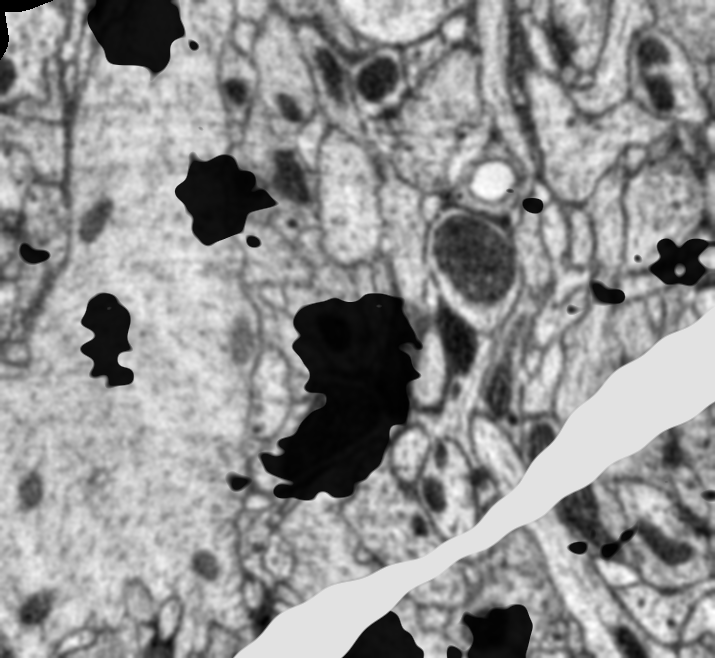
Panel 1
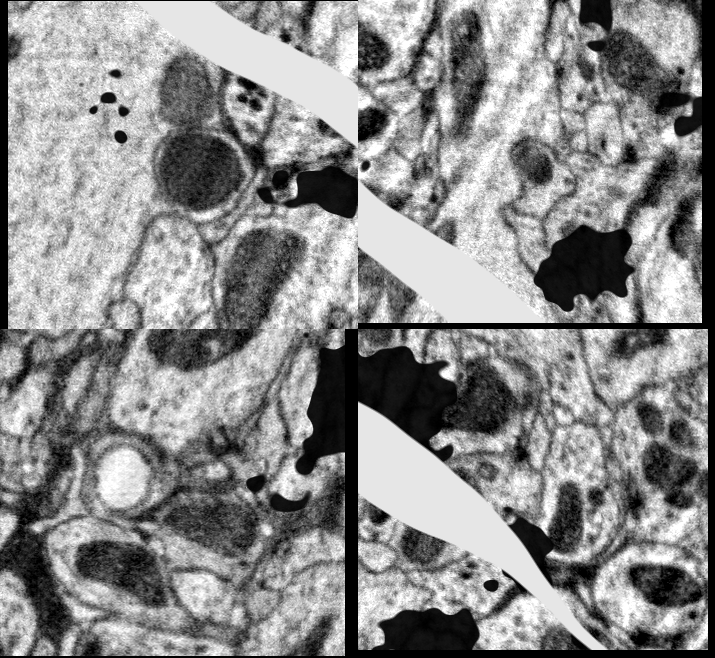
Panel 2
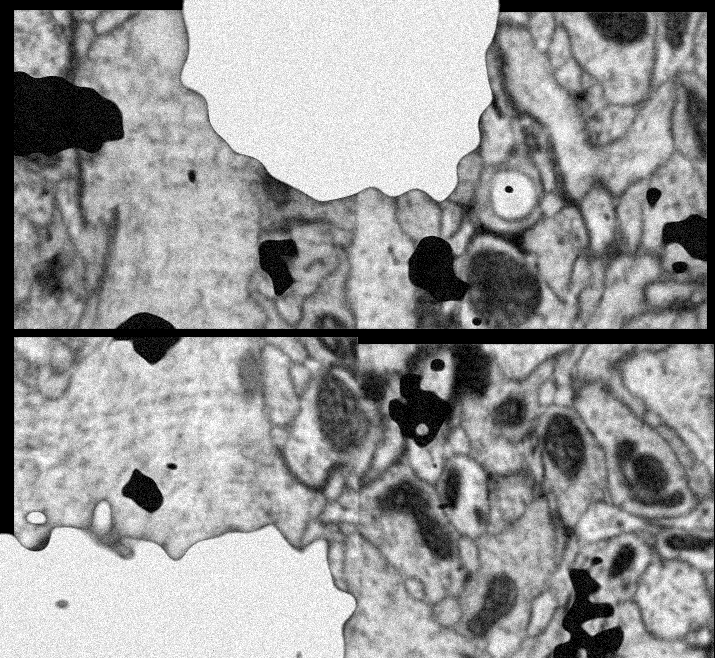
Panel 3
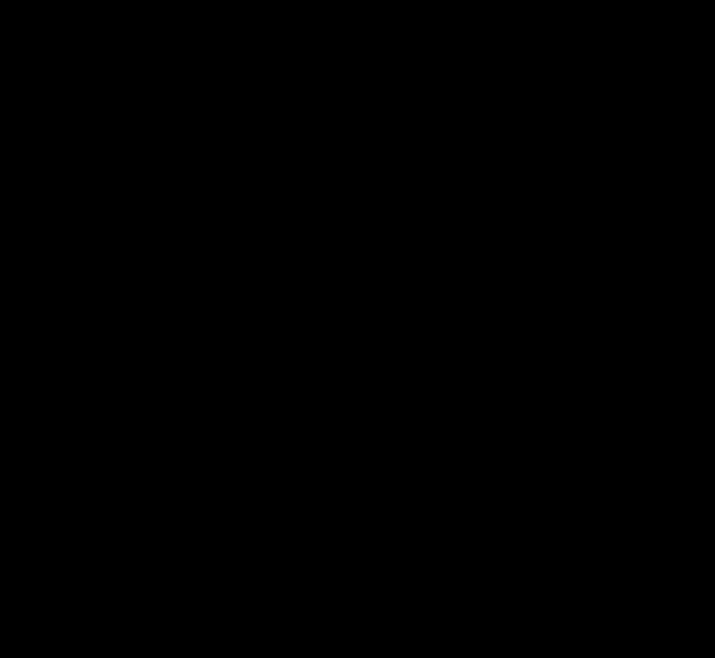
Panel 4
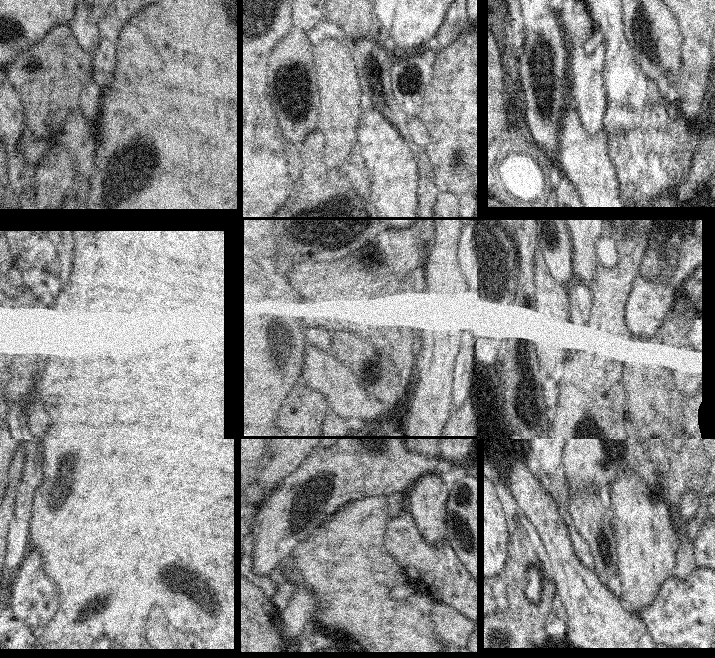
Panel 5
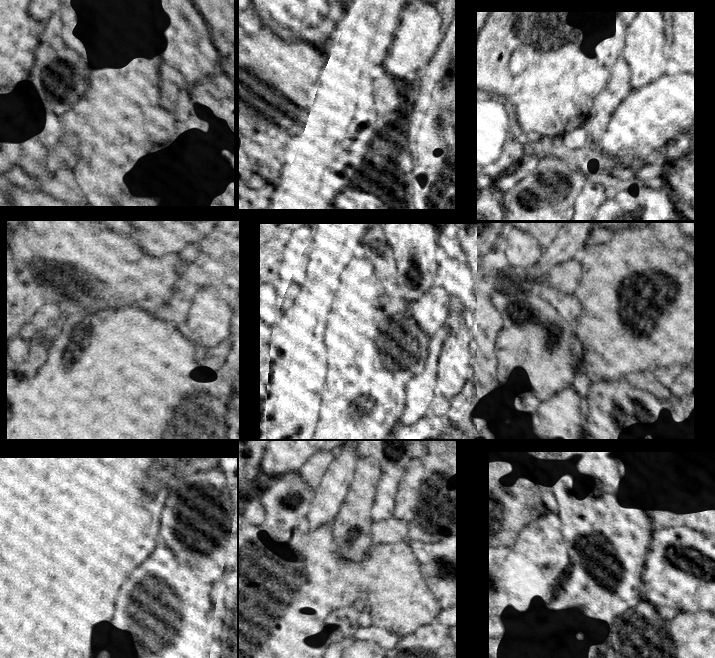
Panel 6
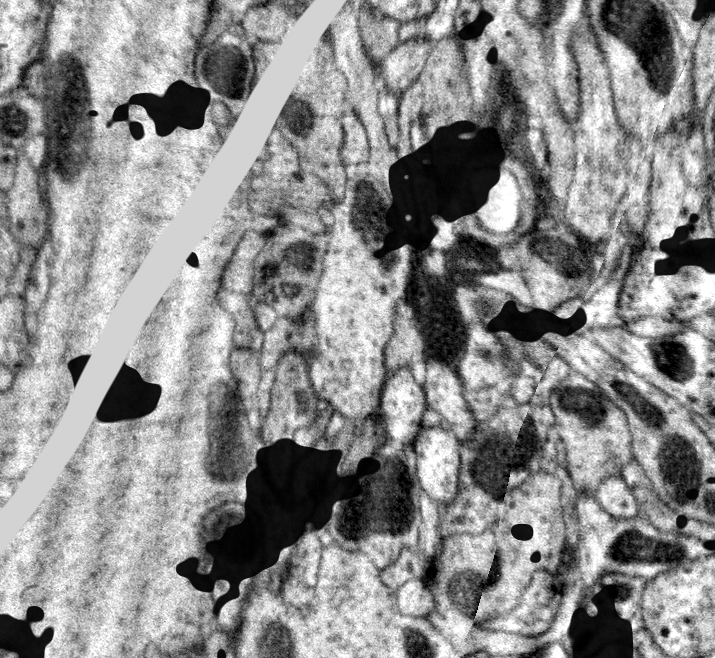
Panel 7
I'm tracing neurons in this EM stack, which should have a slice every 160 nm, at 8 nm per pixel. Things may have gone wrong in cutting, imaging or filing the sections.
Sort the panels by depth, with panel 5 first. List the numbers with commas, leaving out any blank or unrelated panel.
5, 1, 3, 7, 2, 6

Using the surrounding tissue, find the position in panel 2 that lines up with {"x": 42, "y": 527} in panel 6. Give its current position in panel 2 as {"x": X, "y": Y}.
{"x": 49, "y": 171}

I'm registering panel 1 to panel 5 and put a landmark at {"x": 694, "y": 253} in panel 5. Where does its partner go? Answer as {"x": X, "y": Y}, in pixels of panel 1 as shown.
{"x": 699, "y": 208}

